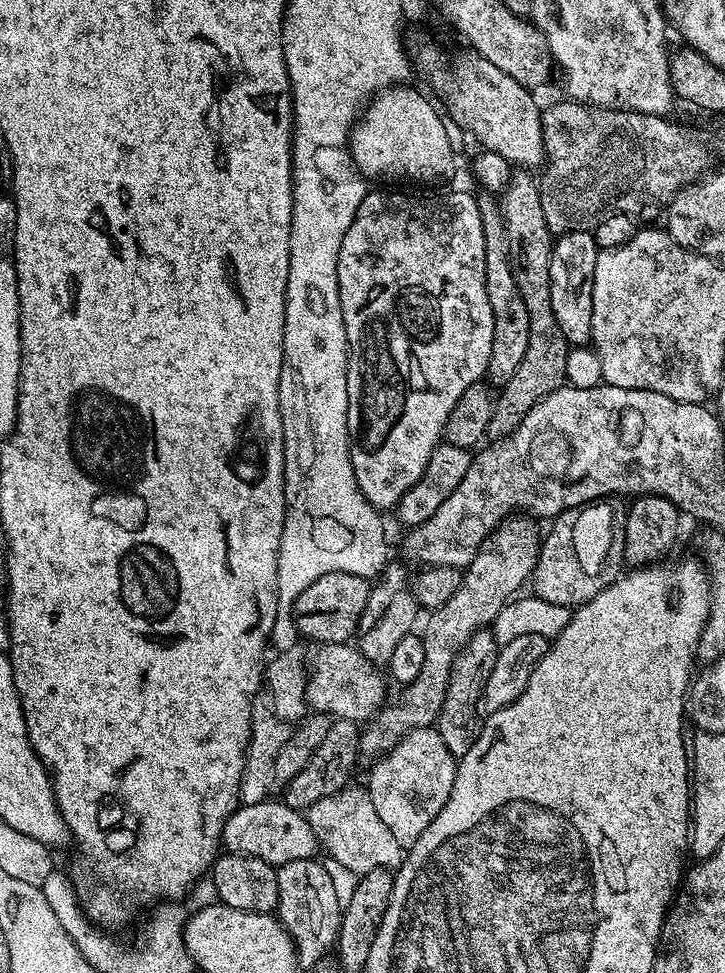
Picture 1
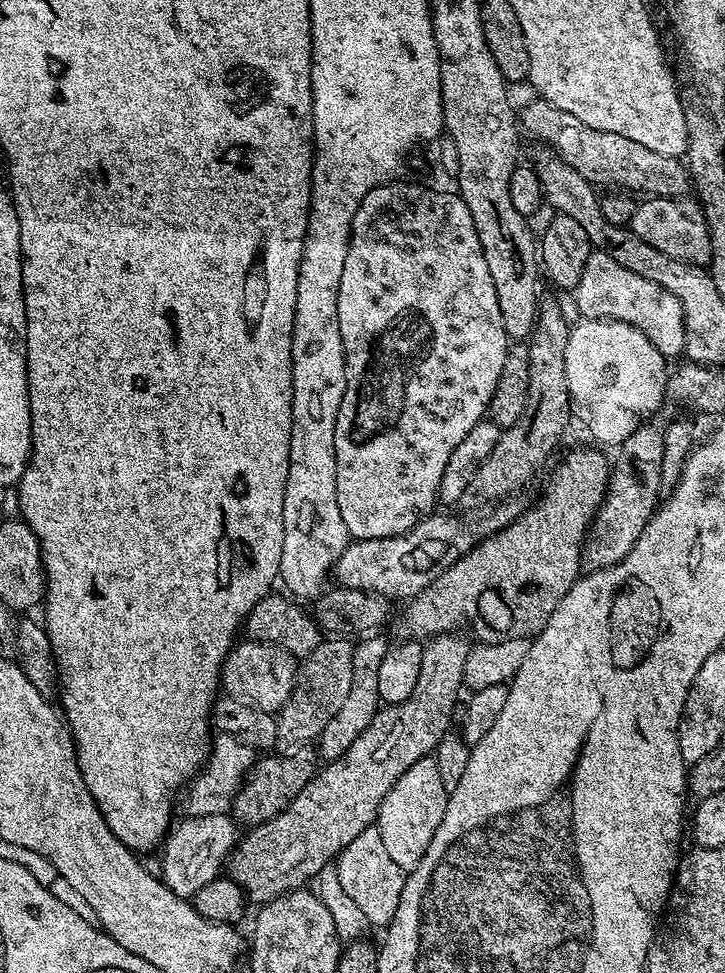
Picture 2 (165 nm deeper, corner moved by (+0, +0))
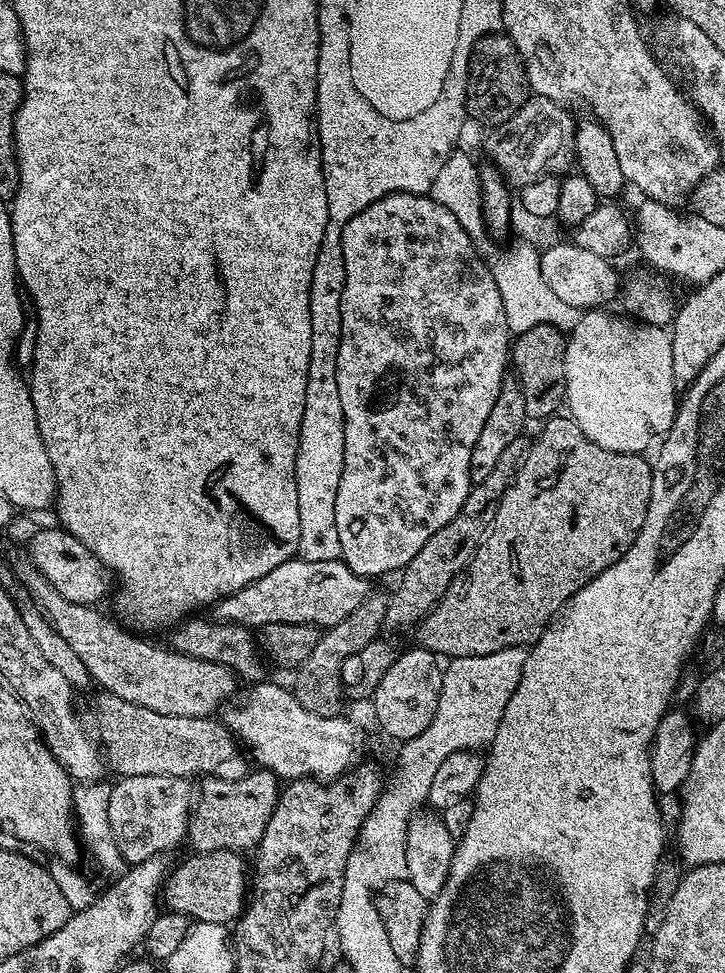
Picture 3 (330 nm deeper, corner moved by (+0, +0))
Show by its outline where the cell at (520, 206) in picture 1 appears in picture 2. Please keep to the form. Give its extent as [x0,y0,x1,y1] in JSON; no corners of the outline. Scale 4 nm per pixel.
[460,299,572,509]

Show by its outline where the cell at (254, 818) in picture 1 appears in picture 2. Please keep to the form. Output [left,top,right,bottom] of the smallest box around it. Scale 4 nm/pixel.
[159,814,238,898]

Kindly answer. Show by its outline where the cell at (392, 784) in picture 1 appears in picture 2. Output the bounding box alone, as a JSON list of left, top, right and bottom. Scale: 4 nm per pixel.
[374,758,448,868]

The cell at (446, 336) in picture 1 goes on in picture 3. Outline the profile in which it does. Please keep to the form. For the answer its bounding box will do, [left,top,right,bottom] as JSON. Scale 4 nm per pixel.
[334,192,510,578]

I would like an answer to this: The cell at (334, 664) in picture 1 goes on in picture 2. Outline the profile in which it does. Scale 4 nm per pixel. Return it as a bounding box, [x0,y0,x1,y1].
[220,638,297,714]

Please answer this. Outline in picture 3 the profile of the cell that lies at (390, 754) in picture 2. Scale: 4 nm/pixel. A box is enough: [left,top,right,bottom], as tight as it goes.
[162,850,246,926]

